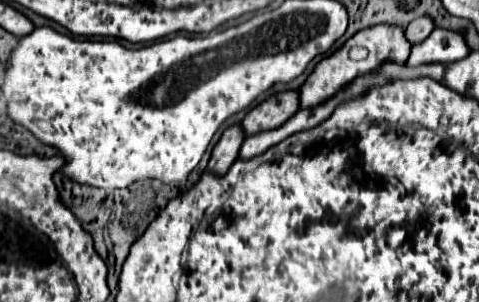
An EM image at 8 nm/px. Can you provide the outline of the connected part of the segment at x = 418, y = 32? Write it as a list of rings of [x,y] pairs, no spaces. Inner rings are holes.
[[[420,17],[418,21],[412,21],[404,29],[404,33],[406,33],[406,39],[408,39],[410,45],[418,45],[418,43],[422,43],[432,33],[432,29],[434,29],[432,19],[430,17]]]

